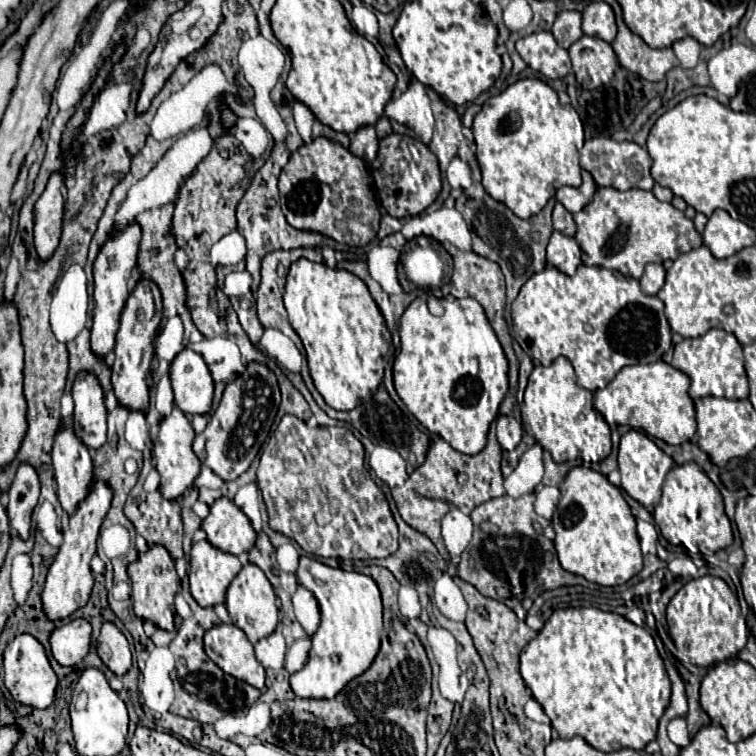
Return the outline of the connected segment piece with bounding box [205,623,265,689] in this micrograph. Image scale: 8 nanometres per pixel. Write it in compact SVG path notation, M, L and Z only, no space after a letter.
M215 625L205 633L205 653L225 673L247 681L257 689L265 689L265 669L255 659L253 645L235 625Z

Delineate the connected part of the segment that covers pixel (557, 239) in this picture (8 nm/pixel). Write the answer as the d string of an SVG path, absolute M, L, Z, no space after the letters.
M553 231L551 241L547 245L547 261L565 275L575 275L575 269L581 263L581 249L573 237Z

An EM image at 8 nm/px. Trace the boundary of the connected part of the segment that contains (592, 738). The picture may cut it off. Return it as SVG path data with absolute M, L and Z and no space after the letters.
M579 607L579 609L559 609L555 611L549 621L545 623L545 627L539 631L539 635L535 639L531 639L523 651L521 651L521 677L525 681L525 685L531 689L533 697L539 701L539 705L543 707L545 705L545 715L551 719L551 725L553 729L559 733L561 739L571 739L571 737L583 737L591 747L599 749L599 751L605 751L605 753L611 753L611 751L619 751L619 749L645 749L647 743L651 743L655 737L657 737L657 725L659 725L659 719L663 715L663 711L667 709L667 703L671 699L671 681L669 681L669 675L665 671L665 665L663 665L663 659L655 647L655 641L651 637L651 633L631 621L627 621L625 617L617 615L617 613L605 613L605 611L599 611L595 607Z

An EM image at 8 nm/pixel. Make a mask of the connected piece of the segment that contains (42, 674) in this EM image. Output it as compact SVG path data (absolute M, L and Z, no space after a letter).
M23 633L7 643L7 647L3 651L3 681L5 681L5 687L9 689L9 693L13 695L13 699L19 703L25 703L25 705L31 705L37 709L45 709L53 703L57 675L53 673L53 669L49 665L43 645L33 635Z

